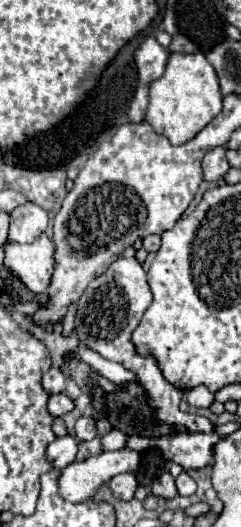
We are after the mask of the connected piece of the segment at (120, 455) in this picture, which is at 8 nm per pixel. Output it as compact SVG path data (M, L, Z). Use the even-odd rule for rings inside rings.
M115 450L115 452L101 452L99 456L91 456L85 462L73 462L65 470L61 470L61 480L59 480L59 492L65 500L69 502L81 502L89 500L95 496L95 490L103 484L109 482L115 474L121 472L135 472L140 465L140 453L135 450Z

